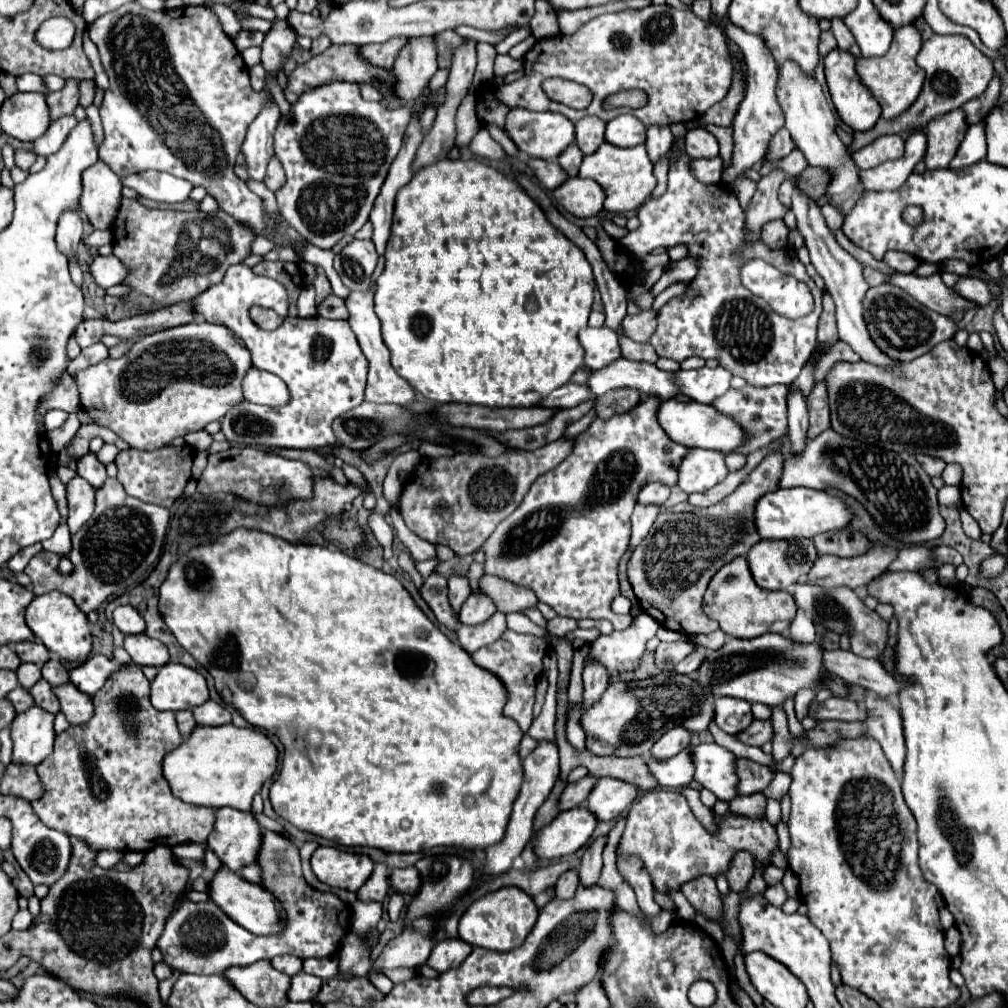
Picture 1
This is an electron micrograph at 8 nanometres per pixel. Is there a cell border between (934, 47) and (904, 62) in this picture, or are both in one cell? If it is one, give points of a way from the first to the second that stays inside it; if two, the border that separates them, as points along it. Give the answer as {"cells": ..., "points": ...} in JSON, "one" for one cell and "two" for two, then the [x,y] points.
{"cells":"two","points":[[898,117],[915,103],[915,100],[917,100],[922,92],[926,74],[922,68],[917,66],[916,57],[921,51],[922,43],[924,42]]}

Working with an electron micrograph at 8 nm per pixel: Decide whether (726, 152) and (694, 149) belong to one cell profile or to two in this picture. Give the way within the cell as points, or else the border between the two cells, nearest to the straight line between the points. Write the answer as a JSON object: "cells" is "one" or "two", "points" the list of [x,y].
{"cells":"two","points":[[714,132],[717,137],[717,140],[719,141],[719,156]]}

